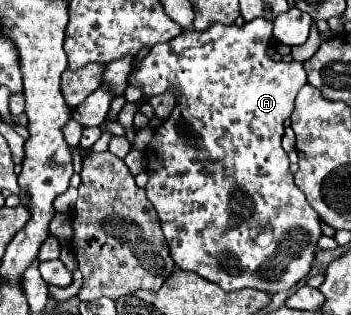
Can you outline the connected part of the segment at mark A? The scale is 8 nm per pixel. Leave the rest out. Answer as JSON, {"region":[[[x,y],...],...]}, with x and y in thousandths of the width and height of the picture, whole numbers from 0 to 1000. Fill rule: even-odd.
{"region":[[[732,54],[721,67],[692,73],[687,86],[670,73],[658,73],[658,79],[607,73],[607,86],[584,92],[584,98],[521,98],[516,111],[493,117],[476,137],[447,137],[362,244],[368,270],[396,276],[413,308],[459,302],[470,289],[499,289],[499,340],[493,340],[481,378],[470,378],[464,397],[442,416],[430,454],[413,479],[419,549],[425,549],[425,581],[419,581],[413,606],[459,695],[459,721],[464,721],[464,740],[470,740],[470,759],[476,759],[476,778],[481,778],[499,841],[527,860],[556,860],[561,873],[584,879],[601,898],[618,898],[641,924],[721,911],[721,917],[778,937],[789,924],[812,924],[812,917],[835,911],[846,892],[858,892],[880,867],[886,829],[897,810],[897,784],[903,784],[903,759],[915,752],[915,721],[909,721],[915,702],[903,695],[903,676],[880,657],[863,606],[840,587],[835,549],[823,543],[823,498],[818,498],[812,473],[801,467],[812,384],[829,371],[829,359],[840,346],[840,308],[858,289],[858,276],[875,263],[875,238],[869,238],[863,206],[846,194],[829,194],[829,200],[795,194],[789,200],[766,181],[761,156],[772,143],[772,117],[778,117],[772,92],[778,92],[772,67]]]}

